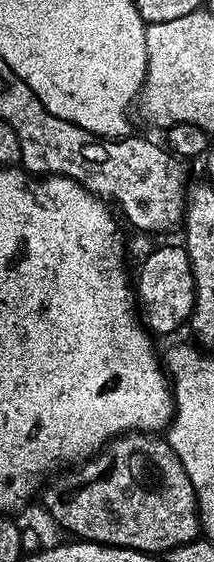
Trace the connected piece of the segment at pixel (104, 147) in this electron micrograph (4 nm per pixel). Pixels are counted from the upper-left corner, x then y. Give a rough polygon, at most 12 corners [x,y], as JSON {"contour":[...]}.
{"contour":[[20,122],[29,175],[72,178],[140,230],[177,229],[190,177],[148,138]]}

